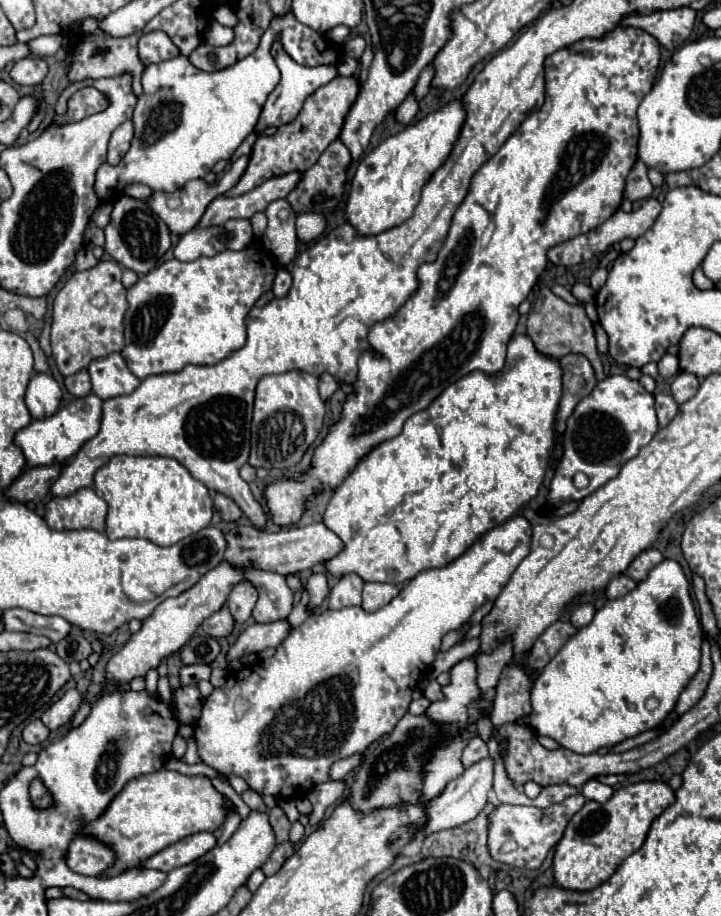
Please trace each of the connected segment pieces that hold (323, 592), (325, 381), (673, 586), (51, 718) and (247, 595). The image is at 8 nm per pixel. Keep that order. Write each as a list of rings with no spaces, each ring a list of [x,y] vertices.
[[[323,572],[311,574],[309,580],[307,580],[307,590],[309,590],[309,596],[311,596],[311,608],[319,606],[327,598],[327,594],[329,594],[327,576]]]
[[[321,374],[319,376],[319,392],[321,392],[323,400],[329,400],[337,388],[339,388],[339,384],[331,374]]]
[[[663,560],[661,564],[657,564],[649,572],[649,576],[645,580],[637,582],[635,590],[627,592],[623,598],[607,600],[607,604],[595,612],[593,620],[587,626],[579,628],[577,634],[567,640],[567,644],[561,648],[561,652],[557,652],[557,656],[541,670],[541,674],[535,678],[535,688],[531,690],[531,708],[533,708],[529,714],[531,728],[535,728],[535,732],[539,736],[549,736],[549,738],[557,740],[563,748],[577,752],[577,754],[591,754],[591,752],[597,752],[599,748],[611,748],[611,746],[615,746],[615,744],[619,744],[631,736],[637,736],[645,730],[657,728],[665,720],[665,716],[675,708],[677,698],[683,692],[683,688],[697,674],[699,658],[701,658],[701,642],[703,642],[703,630],[701,630],[699,618],[697,618],[697,612],[695,612],[695,606],[693,606],[693,600],[689,594],[689,580],[683,574],[683,568],[679,562]]]
[[[69,688],[61,700],[57,700],[43,716],[41,720],[45,724],[69,724],[73,714],[77,712],[81,704],[81,694],[77,692],[77,688]]]
[[[237,584],[231,594],[229,594],[229,600],[227,600],[227,608],[231,610],[235,622],[243,624],[249,620],[251,616],[251,610],[257,602],[257,590],[251,586],[251,584]]]

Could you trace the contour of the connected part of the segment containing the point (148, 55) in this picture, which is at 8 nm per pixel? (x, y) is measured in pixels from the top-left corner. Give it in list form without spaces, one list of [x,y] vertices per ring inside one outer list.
[[[149,32],[149,34],[143,34],[139,40],[139,56],[144,65],[165,61],[179,54],[178,48],[163,32]]]

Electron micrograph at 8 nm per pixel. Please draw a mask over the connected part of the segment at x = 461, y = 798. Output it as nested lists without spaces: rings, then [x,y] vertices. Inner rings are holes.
[[[483,758],[479,762],[475,762],[473,766],[469,766],[463,776],[451,780],[445,788],[445,792],[441,796],[437,796],[433,802],[427,804],[425,812],[427,812],[427,824],[425,824],[425,830],[421,834],[433,834],[433,832],[439,832],[439,830],[445,830],[445,828],[455,828],[455,826],[461,826],[469,820],[473,820],[487,804],[487,794],[493,786],[493,758]]]

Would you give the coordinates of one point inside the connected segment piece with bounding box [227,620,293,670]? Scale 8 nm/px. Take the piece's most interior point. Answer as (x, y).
(257, 637)

